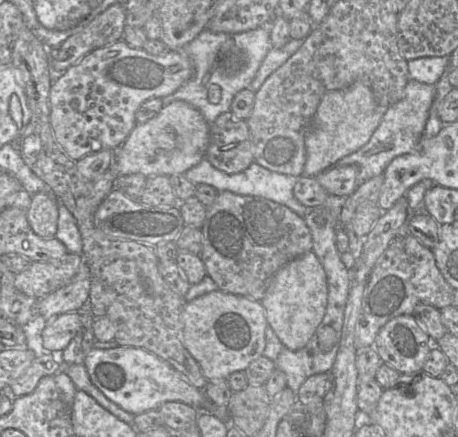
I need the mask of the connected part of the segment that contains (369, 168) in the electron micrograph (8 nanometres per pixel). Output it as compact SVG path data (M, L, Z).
M410 79L405 87L403 98L388 107L368 143L354 153L338 160L332 167L356 166L358 168L358 186L377 175L383 174L387 165L394 158L416 150L423 138L435 92L435 85Z

